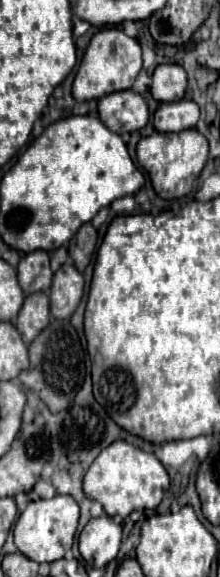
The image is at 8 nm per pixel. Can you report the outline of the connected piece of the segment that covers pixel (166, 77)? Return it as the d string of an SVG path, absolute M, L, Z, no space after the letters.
M159 65L153 73L151 95L165 101L181 101L187 91L187 73L181 65Z

